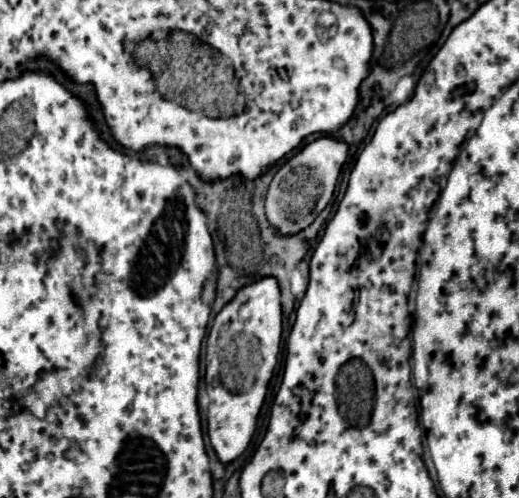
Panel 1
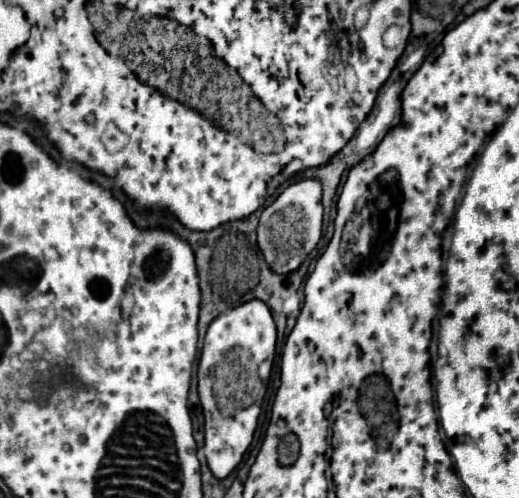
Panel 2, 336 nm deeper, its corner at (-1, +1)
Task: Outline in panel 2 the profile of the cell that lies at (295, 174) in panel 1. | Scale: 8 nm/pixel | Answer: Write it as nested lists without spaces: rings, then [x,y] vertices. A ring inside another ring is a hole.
[[[304,178],[290,184],[264,208],[258,224],[258,246],[272,270],[286,274],[302,264],[322,236],[322,212],[322,182],[318,178]]]

